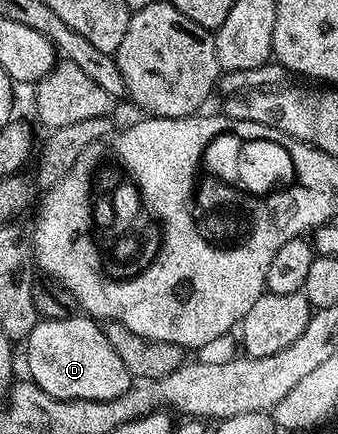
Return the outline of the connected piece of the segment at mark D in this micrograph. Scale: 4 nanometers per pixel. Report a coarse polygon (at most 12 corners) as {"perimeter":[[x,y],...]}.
{"perimeter":[[40,318],[27,371],[49,397],[113,401],[133,376],[94,318]]}

